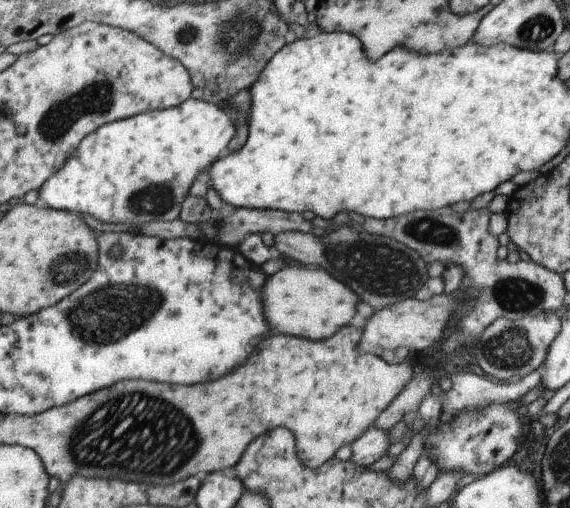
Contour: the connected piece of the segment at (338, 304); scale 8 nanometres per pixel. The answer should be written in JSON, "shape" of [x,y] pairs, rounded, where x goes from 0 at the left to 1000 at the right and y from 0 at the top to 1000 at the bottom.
{"shape":[[[511,522],[472,541],[456,571],[456,587],[463,591],[463,626],[470,630],[477,650],[547,669],[579,665],[589,650],[611,640],[628,614],[626,600],[632,593],[625,575],[568,530]]]}

